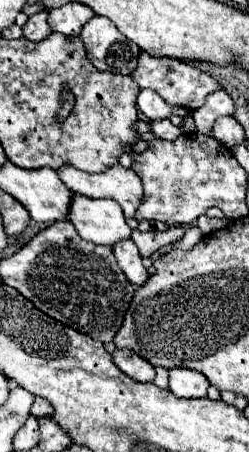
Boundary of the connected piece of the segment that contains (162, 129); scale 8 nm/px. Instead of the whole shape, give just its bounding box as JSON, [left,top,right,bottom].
[149,119,183,141]

